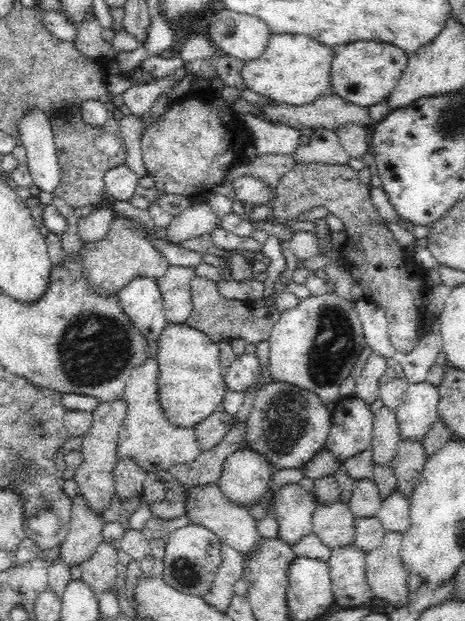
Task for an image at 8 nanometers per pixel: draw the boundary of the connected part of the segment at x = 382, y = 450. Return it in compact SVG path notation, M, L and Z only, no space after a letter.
M382 406L374 413L373 440L371 443L374 462L388 464L397 451L398 444L403 440L400 423L396 417L396 409Z

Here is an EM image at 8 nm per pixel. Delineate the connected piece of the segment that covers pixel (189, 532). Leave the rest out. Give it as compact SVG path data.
M190 523L171 532L165 546L163 578L184 594L204 596L212 588L221 563L220 539L207 528Z

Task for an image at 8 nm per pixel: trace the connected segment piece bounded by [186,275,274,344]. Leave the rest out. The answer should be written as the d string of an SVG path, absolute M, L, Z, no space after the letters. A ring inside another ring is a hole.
M194 275L190 281L191 300L193 303L192 314L188 316L186 324L196 330L204 332L213 341L226 338L232 340L234 337L242 337L247 343L258 343L260 340L270 336L273 320L269 317L262 317L252 321L250 319L250 306L252 302L241 302L240 300L226 300L219 294L218 285L214 281L198 275Z

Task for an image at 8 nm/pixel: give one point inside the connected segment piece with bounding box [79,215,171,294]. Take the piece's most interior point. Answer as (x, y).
(126, 252)

